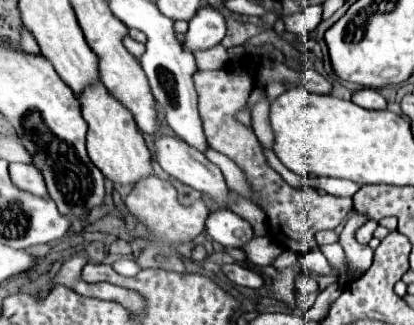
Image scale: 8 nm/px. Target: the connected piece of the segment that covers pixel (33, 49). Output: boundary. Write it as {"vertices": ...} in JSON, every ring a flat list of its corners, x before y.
{"vertices":[[26,29,22,31,22,49,30,55,40,55,40,47,36,43,36,39,32,37,32,33,28,33]]}

